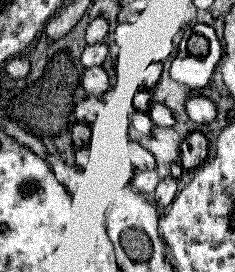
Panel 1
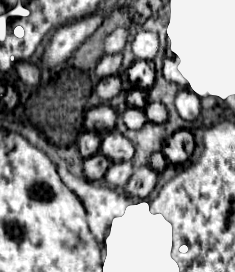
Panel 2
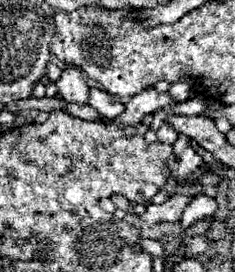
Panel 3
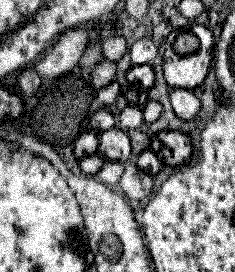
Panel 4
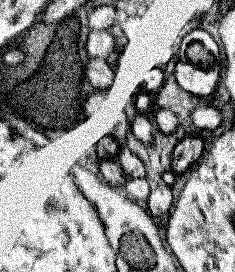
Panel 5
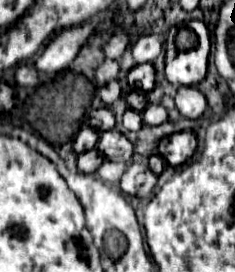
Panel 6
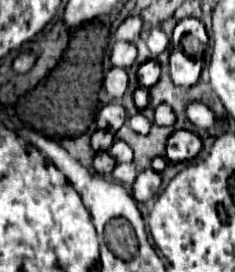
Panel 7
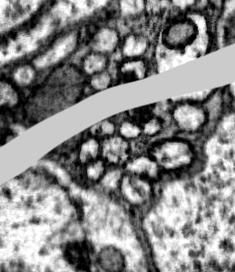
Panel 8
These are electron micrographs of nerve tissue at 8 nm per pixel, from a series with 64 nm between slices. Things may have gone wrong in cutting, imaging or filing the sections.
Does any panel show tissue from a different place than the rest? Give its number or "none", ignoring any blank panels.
3

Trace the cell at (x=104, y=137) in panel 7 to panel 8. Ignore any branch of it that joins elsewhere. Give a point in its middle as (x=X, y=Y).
(x=90, y=150)

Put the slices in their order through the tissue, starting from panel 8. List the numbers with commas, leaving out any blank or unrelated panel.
8, 4, 6, 2, 1, 5, 7

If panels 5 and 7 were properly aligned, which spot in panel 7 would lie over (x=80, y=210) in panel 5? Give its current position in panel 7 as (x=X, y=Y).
(x=67, y=199)

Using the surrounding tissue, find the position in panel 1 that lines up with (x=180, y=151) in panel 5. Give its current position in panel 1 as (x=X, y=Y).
(x=188, y=148)

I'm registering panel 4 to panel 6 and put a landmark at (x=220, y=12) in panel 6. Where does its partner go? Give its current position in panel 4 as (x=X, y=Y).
(x=225, y=18)

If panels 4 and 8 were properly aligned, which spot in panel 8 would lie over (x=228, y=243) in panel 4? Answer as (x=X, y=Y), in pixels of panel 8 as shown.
(x=234, y=249)

